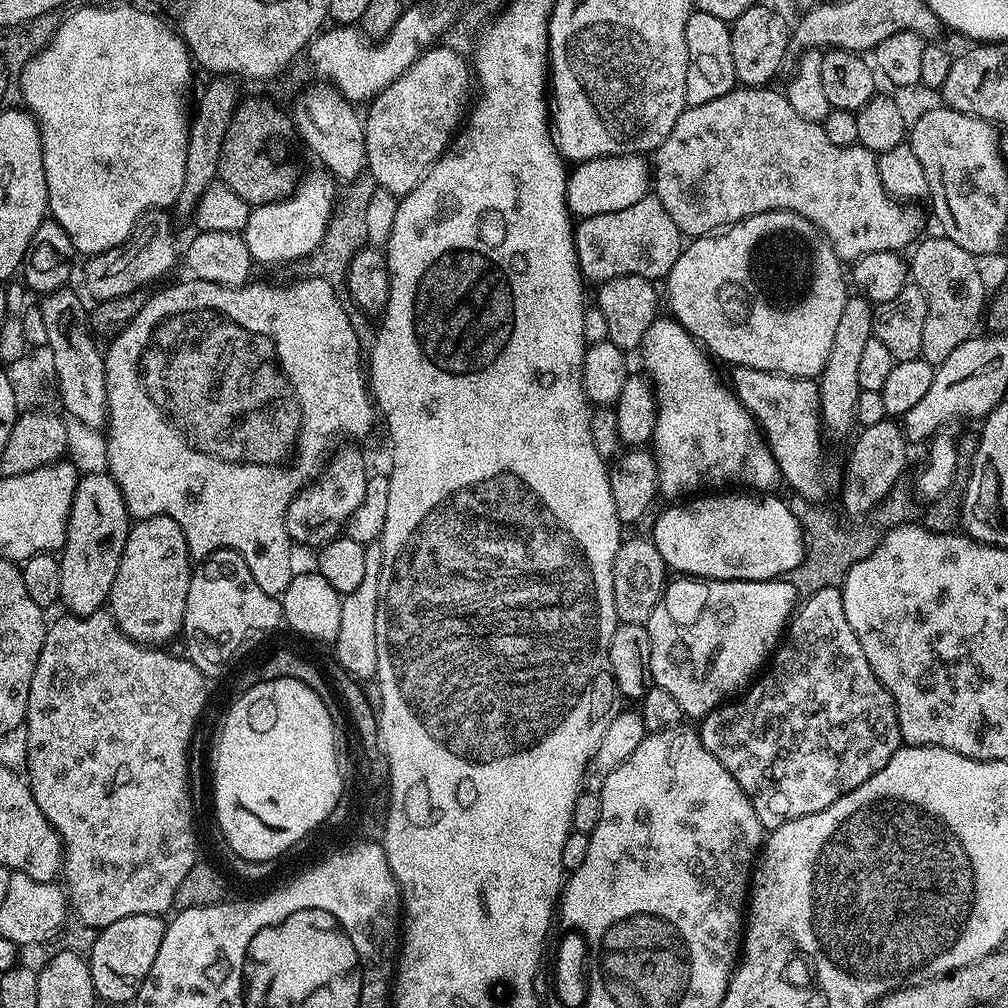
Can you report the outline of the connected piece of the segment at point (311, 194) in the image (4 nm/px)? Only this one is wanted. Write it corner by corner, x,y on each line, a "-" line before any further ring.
319,171
312,172
309,176
307,173
297,183
292,194
284,200
275,200
272,204
258,204
253,207
242,235
257,265
287,266
292,261
301,260
311,254
322,242
337,203
338,188
336,190
333,177
327,171

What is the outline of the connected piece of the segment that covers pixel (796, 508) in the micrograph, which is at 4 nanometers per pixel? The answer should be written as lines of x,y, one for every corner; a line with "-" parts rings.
793,495
791,499
787,501
787,506
798,518
804,532
804,557
790,574
792,584
801,597
807,598
818,590
843,585
851,568
876,554
876,548
882,539
881,529
843,528
826,509
820,508
824,506
813,506
797,495

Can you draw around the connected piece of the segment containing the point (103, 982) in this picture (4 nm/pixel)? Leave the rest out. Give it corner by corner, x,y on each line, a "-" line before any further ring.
138,914
122,918
122,922
114,922
95,933
96,941
86,952
86,959
94,990
101,1001
124,1004
139,997
140,988
148,982
150,966
154,966
154,958
158,958
158,946
162,946
165,927
163,915

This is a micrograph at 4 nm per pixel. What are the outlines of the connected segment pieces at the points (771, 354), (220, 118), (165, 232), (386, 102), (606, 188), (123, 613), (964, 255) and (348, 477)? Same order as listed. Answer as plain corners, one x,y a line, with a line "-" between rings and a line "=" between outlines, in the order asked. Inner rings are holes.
774,209
773,212
754,214
753,217
748,217
738,221
732,227
725,228
719,234
693,239
681,251
678,262
674,262
674,266
668,271
667,284
668,304
672,307
671,315
717,361
725,360
728,366
738,368
753,368
787,376
807,376
809,378
819,377
821,370
826,366
826,358
830,358
830,346
834,343
834,333
838,331
842,306
846,306
850,295
850,284
846,279
845,265
834,250
832,243
825,238
820,227
814,222
810,222
802,214
788,212
786,209
=
213,77
204,90
198,108
193,113
189,123
186,150
185,177
182,182
181,193
173,204
173,211
188,219
195,213
198,198
217,179
218,158
221,157
222,142
225,140
226,130
232,121
233,112
240,101
239,84
233,77
=
164,210
143,212
132,235
121,248
111,248
99,256
91,257
84,268
84,280
88,283
88,292
96,296
97,301
106,298
122,298
122,294
130,294
147,289
151,280
159,278
163,272
171,270
178,264
176,244
172,241
172,232
168,229
168,215
=
433,46
370,101
368,116
363,117
367,171
381,189
397,198
410,194
433,162
447,152
470,108
468,76
470,80
465,57
=
643,155
582,160
568,173
568,211
576,218
626,210
626,206
634,206
634,202
649,195
649,192
650,164
=
151,516
145,520
137,520
129,527
128,537
126,538
126,546
122,550
122,558
118,562
118,574
114,578
114,586
108,595
108,602
106,605
107,611
111,612
116,620
116,625
121,632
125,632
131,640
135,640
137,644
146,644
149,646
164,646
167,640
172,640
181,633
184,627
184,615
186,614
186,594
190,590
190,582
192,581
192,574
194,571
193,561
188,554
188,547
186,546
186,538
182,526
178,526
178,522
174,522
174,518
169,516
=
943,234
935,235
929,240
921,239
911,249
910,280
926,298
926,322
922,326
920,355
926,362
939,366
950,358
951,352
962,346
962,342
972,339
979,329
976,327
982,324
986,312
986,296
984,300
981,261
972,253
962,250
958,242
950,242
=
344,448
333,460
331,457
315,481
302,488
290,502
284,515
289,541
296,546
309,544
316,550
335,540
342,525
364,501
369,475
369,469
364,469
364,456
356,448

